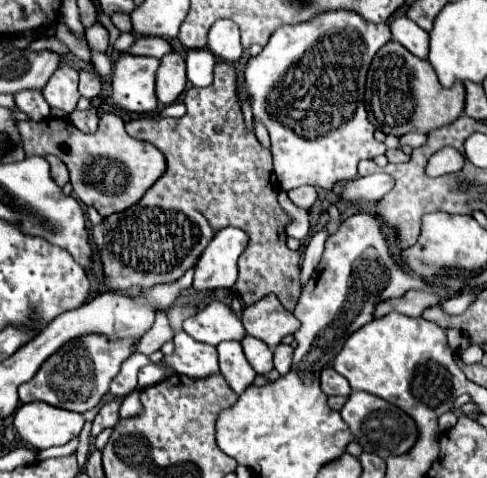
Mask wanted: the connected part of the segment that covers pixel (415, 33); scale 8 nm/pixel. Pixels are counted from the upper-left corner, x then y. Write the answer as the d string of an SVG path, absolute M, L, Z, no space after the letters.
M407 16L391 20L389 26L391 26L393 40L403 44L417 58L427 58L427 54L429 54L429 34L423 28L419 28Z

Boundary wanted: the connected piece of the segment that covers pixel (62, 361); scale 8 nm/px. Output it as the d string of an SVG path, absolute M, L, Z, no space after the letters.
M89 334L81 336L69 344L63 344L55 354L51 354L39 372L25 384L19 386L19 400L21 404L27 402L47 402L51 406L73 410L73 412L87 412L95 408L101 398L109 392L111 380L119 374L121 364L135 354L137 340L115 340L109 342L105 336Z

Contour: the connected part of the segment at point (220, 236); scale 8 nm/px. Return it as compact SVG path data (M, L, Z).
M223 228L209 242L195 266L195 290L233 288L237 280L237 260L245 250L249 236L241 228Z

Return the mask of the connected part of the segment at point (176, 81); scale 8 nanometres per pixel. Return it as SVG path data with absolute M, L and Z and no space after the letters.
M171 52L161 58L161 66L157 72L157 98L163 106L173 104L179 94L185 90L187 76L185 76L185 60L183 56Z

